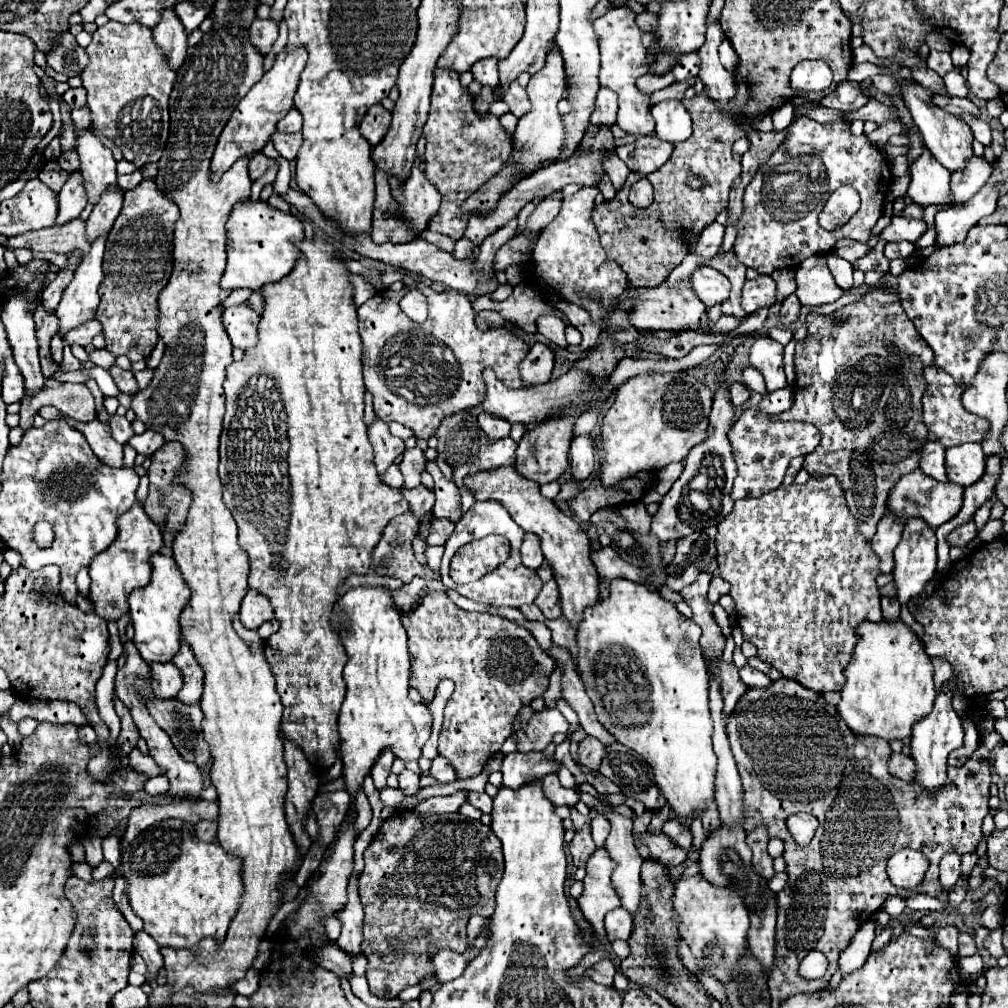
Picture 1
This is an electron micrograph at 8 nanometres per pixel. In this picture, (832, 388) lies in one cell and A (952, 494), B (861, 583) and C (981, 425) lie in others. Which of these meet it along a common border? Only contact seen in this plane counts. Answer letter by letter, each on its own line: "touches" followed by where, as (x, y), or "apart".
A: touches (894, 484)
B: touches (846, 502)
C: touches (922, 396)

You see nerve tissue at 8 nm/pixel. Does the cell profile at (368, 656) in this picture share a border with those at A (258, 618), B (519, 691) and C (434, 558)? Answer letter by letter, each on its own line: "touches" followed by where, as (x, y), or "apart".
A: apart
B: touches (407, 649)
C: apart

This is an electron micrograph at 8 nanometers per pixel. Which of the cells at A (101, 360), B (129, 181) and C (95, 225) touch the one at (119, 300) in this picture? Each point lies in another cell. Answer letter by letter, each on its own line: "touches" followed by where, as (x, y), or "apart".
A: touches (110, 352)
B: touches (134, 186)
C: touches (118, 214)

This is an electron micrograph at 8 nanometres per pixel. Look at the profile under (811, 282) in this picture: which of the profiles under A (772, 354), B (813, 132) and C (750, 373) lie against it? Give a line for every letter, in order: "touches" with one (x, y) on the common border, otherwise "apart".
A: apart
B: touches (809, 256)
C: apart

